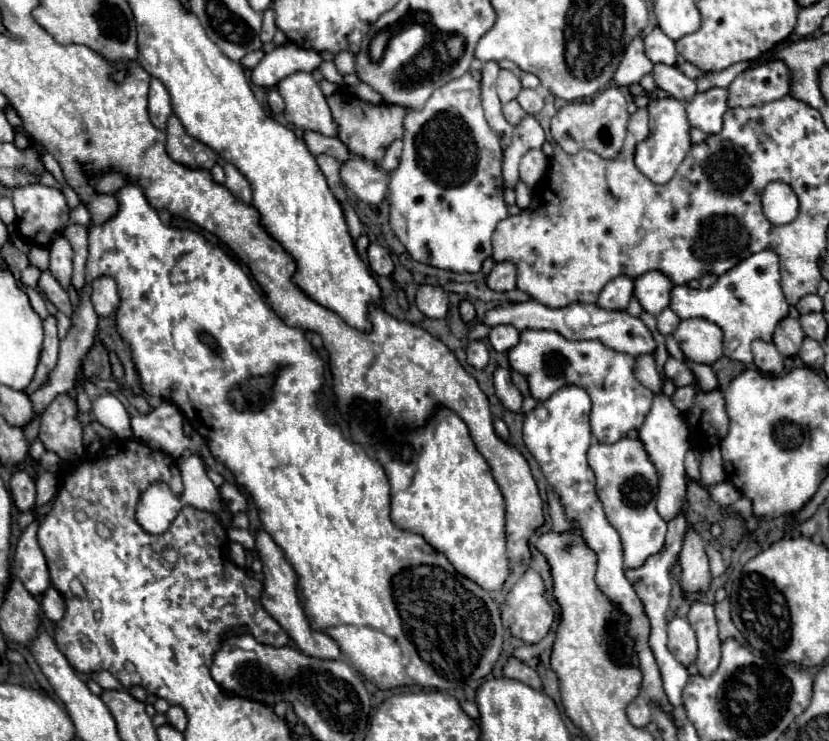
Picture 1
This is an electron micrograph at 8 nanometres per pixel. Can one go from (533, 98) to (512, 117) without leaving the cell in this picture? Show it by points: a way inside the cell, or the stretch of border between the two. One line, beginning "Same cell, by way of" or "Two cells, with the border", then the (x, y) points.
Two cells, with the border (517, 99), (517, 102), (519, 102), (521, 108), (523, 108), (523, 110), (525, 110), (525, 112), (527, 112), (528, 115)

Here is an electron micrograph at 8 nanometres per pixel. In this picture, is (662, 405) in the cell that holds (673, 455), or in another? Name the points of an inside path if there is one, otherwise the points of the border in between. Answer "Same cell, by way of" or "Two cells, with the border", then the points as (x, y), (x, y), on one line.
Same cell, by way of (668, 430)

